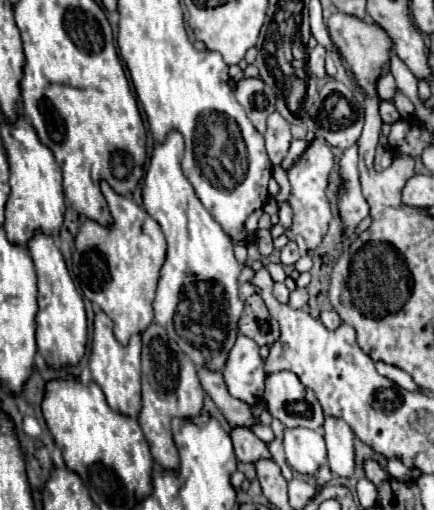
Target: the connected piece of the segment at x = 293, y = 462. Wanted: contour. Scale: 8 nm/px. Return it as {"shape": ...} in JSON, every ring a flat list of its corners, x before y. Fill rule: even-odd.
{"shape":[[303,427,285,429,283,437,287,463,293,471,303,475,315,475,317,469,327,463,325,439,321,431,311,431]]}

